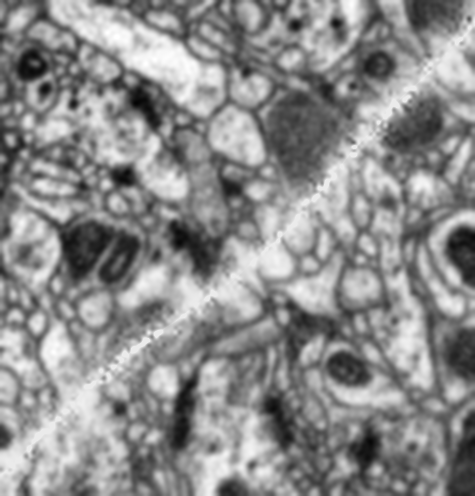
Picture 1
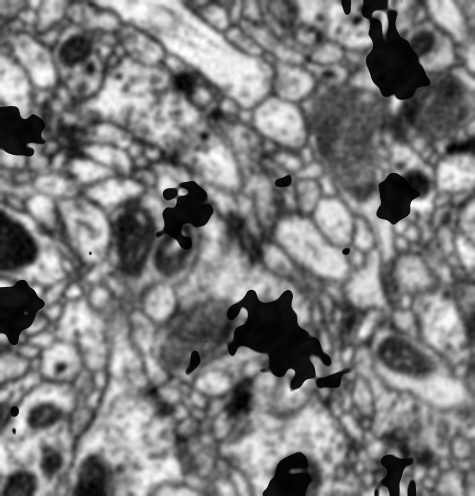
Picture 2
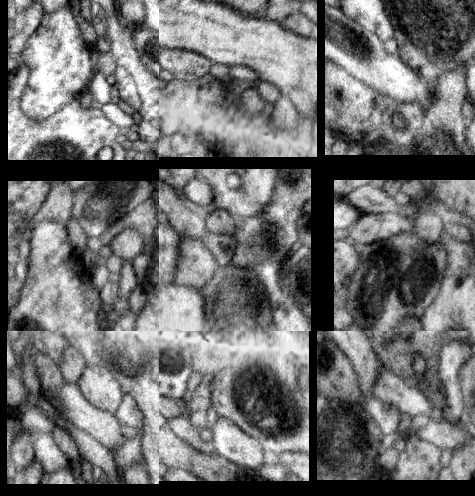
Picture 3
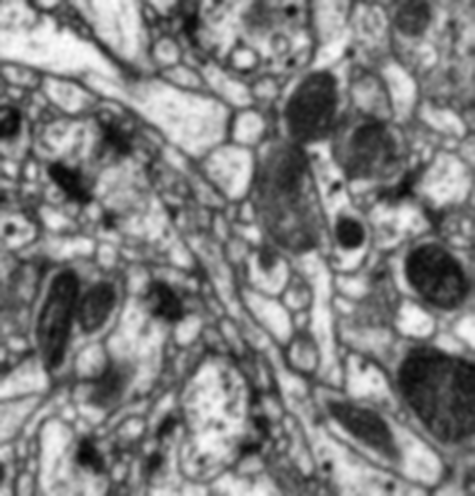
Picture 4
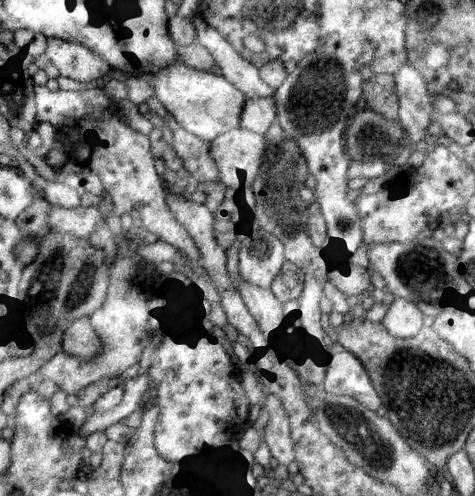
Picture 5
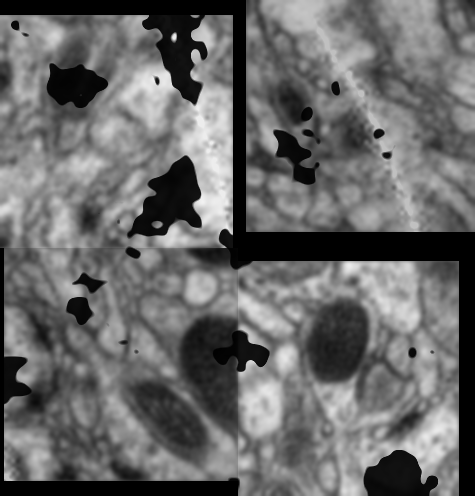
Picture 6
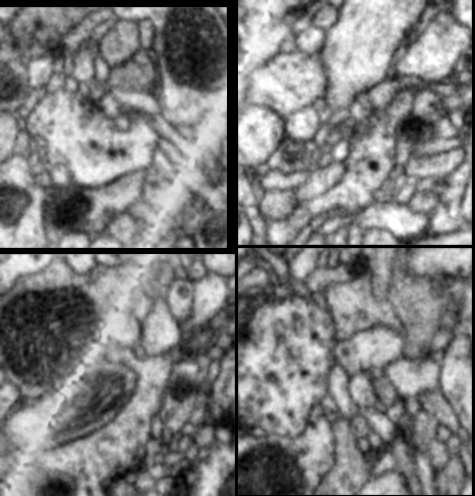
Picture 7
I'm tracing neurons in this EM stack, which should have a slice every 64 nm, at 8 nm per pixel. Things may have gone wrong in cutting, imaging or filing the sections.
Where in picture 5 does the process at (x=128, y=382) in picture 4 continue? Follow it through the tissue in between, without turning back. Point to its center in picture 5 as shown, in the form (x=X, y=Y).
(x=122, y=323)

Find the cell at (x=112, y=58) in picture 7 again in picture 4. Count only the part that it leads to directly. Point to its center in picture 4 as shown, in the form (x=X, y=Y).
(x=370, y=96)

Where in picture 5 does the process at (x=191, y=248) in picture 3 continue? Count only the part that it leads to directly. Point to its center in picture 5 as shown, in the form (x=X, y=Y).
(x=259, y=115)

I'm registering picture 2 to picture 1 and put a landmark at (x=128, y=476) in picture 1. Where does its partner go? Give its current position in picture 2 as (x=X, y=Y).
(x=179, y=472)

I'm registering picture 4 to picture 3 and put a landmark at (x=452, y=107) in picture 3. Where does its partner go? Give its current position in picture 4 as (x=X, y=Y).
(x=461, y=480)

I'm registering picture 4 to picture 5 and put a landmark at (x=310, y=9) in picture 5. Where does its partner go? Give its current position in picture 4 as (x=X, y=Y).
(x=294, y=21)

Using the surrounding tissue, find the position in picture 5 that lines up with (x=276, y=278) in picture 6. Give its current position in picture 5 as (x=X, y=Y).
(x=255, y=36)

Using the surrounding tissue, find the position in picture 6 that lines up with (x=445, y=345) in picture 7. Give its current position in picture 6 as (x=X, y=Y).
(x=47, y=137)

